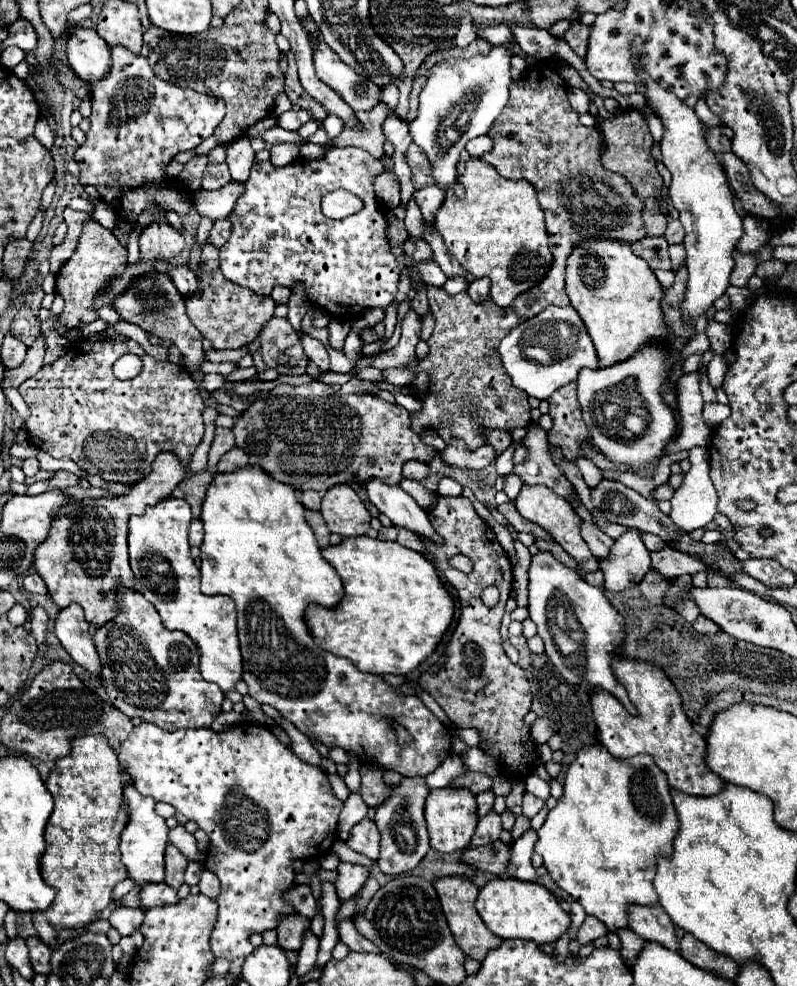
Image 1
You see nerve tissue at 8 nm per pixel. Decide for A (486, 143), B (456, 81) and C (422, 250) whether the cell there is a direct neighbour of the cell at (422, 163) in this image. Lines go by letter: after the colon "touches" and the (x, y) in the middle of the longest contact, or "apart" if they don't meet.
A: apart
B: touches (428, 161)
C: apart

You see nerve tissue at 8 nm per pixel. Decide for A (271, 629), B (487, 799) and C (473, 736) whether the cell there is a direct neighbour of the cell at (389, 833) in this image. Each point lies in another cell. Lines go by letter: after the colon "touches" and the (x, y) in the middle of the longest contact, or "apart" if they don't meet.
A: touches (413, 776)
B: apart
C: apart

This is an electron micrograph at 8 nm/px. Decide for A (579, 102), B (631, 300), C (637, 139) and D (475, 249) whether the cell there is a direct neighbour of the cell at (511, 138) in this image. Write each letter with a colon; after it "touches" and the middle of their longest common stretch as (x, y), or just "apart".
A: touches (570, 103)
B: touches (580, 244)
C: touches (624, 177)
D: touches (540, 209)

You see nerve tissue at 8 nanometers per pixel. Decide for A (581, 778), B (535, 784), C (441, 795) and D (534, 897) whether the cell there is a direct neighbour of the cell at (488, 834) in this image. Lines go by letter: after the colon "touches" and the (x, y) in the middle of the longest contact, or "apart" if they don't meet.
A: apart
B: apart
C: touches (473, 833)
D: apart

